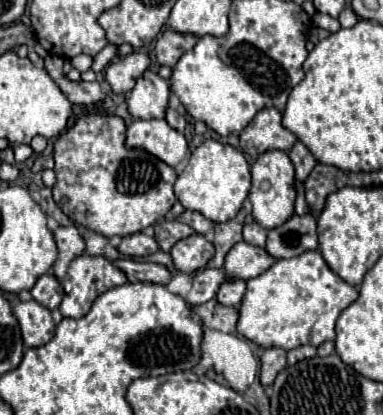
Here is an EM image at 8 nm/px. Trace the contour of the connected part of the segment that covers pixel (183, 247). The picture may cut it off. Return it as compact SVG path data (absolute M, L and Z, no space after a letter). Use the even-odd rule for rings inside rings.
M191 234L189 238L179 240L171 248L171 256L179 272L203 270L207 262L213 258L213 254L215 254L215 246L203 234Z

